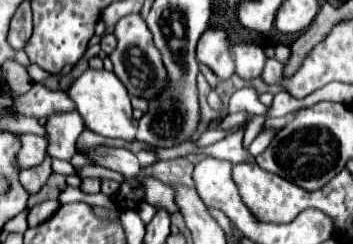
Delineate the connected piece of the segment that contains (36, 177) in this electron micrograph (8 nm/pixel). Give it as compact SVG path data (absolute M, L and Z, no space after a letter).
M47 157L39 167L23 169L21 171L21 183L23 183L23 187L27 187L27 191L39 193L41 187L47 183L47 179L49 179L51 173L53 173L53 169L51 169L51 157Z

